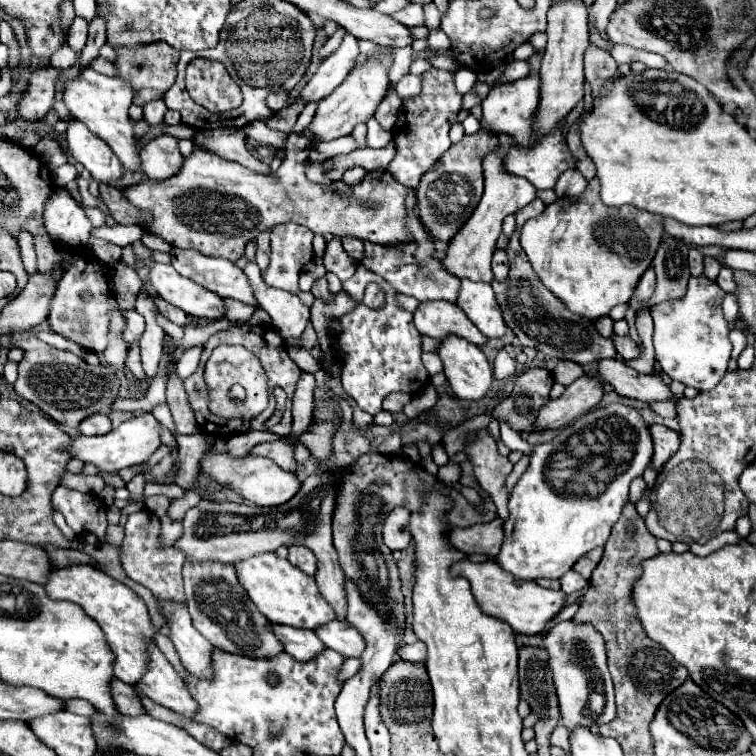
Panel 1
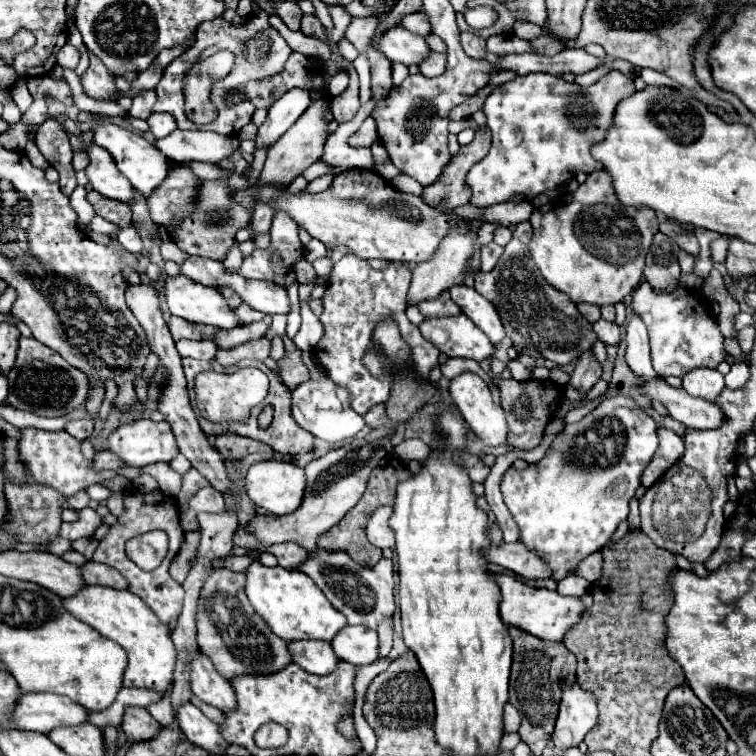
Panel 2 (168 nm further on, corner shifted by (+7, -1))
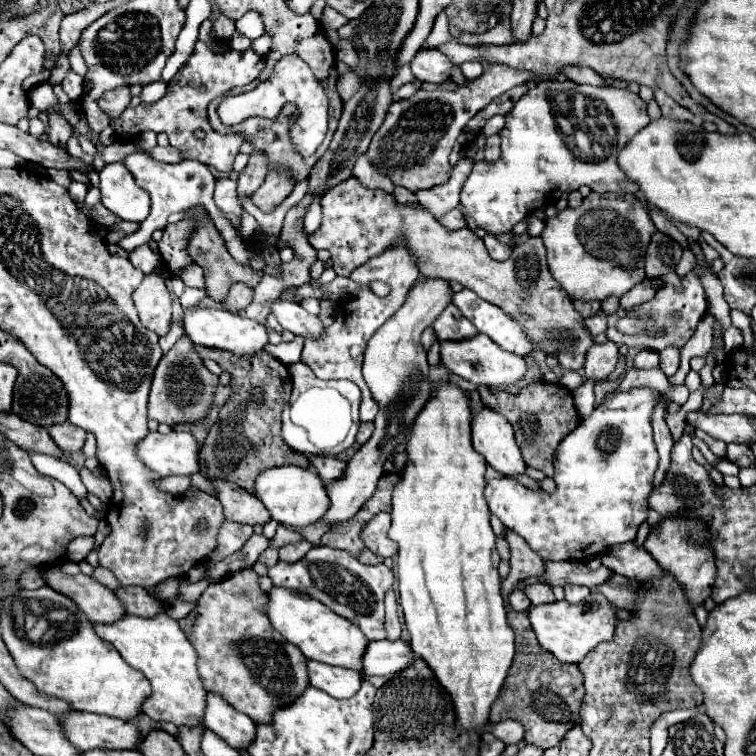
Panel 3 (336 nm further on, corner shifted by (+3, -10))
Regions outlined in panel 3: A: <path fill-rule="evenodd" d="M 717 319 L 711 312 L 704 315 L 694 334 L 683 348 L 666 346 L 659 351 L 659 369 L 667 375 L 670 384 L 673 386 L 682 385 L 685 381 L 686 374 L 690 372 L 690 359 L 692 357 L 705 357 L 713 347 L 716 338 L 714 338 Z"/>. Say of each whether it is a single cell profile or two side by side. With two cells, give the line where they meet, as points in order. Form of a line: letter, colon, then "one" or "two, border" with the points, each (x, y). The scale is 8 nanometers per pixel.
A: two, border (682, 349), (680, 351), (679, 366), (669, 378)

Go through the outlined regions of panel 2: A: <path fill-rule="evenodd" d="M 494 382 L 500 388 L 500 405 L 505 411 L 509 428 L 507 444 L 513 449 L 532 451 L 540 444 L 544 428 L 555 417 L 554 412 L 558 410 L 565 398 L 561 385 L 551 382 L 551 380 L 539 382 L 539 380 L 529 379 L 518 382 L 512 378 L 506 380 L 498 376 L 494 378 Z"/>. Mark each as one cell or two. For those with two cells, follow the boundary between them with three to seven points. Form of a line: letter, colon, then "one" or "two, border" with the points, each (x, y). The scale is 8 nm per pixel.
A: one

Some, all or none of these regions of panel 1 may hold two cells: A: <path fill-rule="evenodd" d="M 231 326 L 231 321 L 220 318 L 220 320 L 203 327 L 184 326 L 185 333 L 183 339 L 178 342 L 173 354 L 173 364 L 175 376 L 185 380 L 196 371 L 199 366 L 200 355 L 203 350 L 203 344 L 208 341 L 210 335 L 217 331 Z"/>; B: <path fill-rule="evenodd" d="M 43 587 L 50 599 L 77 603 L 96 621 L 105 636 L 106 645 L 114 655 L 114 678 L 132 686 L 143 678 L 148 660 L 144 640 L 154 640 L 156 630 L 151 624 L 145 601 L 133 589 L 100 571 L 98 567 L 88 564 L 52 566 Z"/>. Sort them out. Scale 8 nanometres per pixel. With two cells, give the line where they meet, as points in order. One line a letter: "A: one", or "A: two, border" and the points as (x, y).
A: two, border (201, 346), (199, 344), (189, 348), (173, 362)
B: one

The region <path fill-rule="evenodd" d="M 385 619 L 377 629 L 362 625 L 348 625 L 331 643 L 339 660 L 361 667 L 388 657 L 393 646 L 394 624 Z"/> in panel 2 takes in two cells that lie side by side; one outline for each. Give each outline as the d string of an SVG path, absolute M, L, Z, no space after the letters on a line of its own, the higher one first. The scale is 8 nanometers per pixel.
M385 619L377 628L377 634L380 641L379 659L388 657L390 649L393 646L394 624L391 619Z
M348 625L331 643L339 660L361 667L375 663L380 655L377 629L362 625Z

